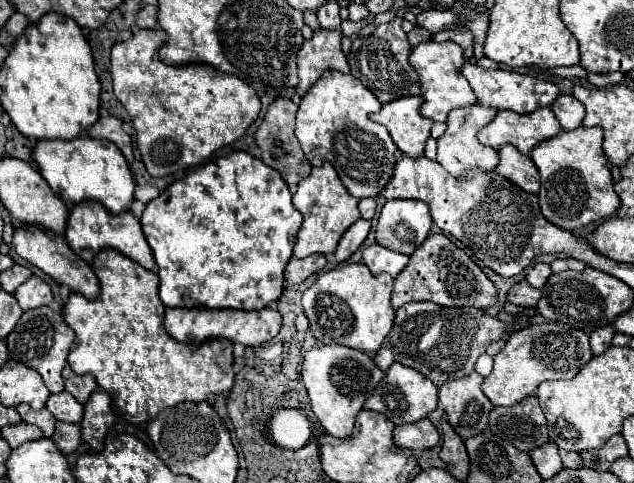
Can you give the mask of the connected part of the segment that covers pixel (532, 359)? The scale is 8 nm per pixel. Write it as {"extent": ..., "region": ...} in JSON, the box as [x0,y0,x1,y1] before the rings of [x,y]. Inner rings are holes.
{"extent":[482,322,592,406],"region":[[[554,322],[526,326],[514,332],[506,346],[494,356],[494,368],[482,382],[482,392],[494,406],[514,406],[526,396],[536,394],[536,388],[544,380],[566,380],[580,372],[592,360],[588,334],[582,330],[566,330]]]}

